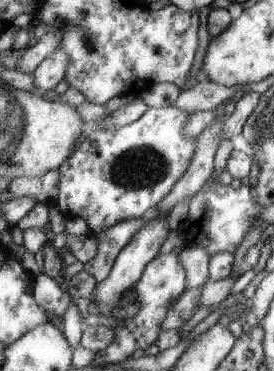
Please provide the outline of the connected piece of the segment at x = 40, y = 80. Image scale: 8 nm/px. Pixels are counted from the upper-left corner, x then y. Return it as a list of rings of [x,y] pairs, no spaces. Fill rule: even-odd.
[[[63,48],[54,49],[33,70],[34,86],[41,91],[52,89],[64,78],[68,63],[66,51]]]

